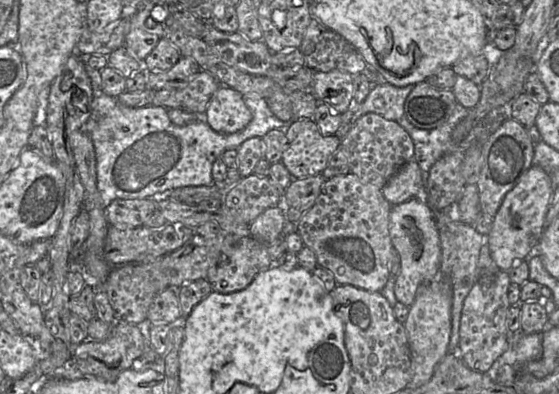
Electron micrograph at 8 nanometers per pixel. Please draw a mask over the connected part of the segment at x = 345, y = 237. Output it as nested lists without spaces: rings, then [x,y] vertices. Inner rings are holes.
[[[349,172],[325,180],[315,204],[296,224],[296,231],[304,246],[314,252],[318,266],[326,268],[338,285],[380,292],[390,276],[391,208],[381,189],[361,182],[357,175]]]

